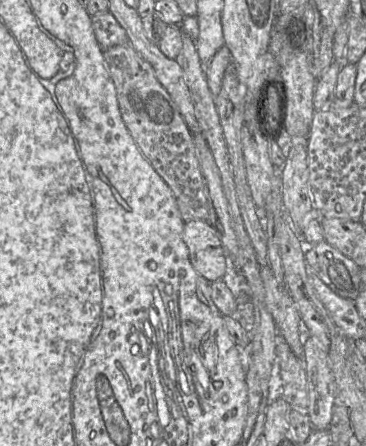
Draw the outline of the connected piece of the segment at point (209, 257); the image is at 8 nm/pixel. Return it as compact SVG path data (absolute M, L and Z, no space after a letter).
M204 220L185 222L182 239L194 270L208 282L222 279L228 271L228 257L218 232Z

